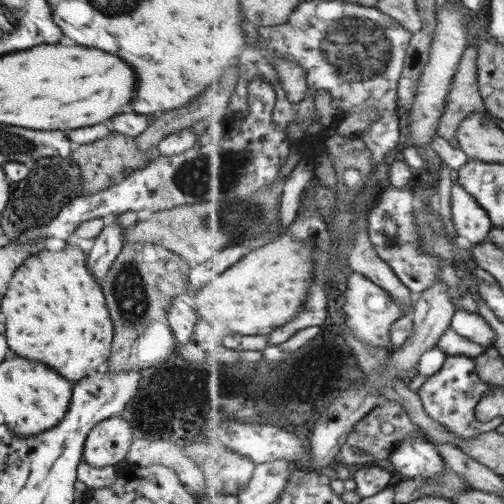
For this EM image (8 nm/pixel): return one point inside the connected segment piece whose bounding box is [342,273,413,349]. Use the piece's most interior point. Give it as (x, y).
(370, 311)

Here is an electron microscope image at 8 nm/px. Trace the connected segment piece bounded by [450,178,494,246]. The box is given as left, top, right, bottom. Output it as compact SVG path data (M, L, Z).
M453 178L451 188L451 208L455 231L461 237L465 237L472 246L488 243L491 230L494 230L494 224L489 217L489 214L476 202L476 199Z

